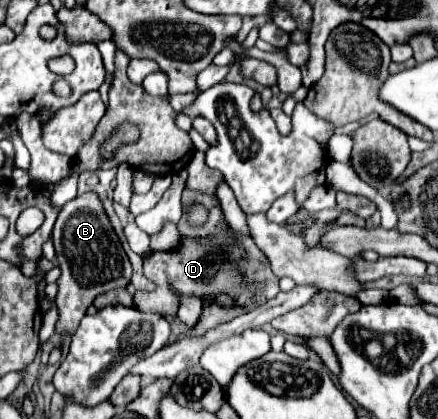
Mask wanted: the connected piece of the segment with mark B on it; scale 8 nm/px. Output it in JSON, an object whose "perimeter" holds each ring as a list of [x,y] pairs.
{"perimeter":[[[85,193],[69,201],[59,213],[53,227],[53,243],[57,253],[57,263],[61,267],[59,277],[59,335],[67,337],[79,325],[81,317],[85,317],[87,309],[93,305],[93,299],[99,293],[105,293],[115,287],[127,287],[131,279],[131,263],[105,215],[105,209],[95,193]]]}

